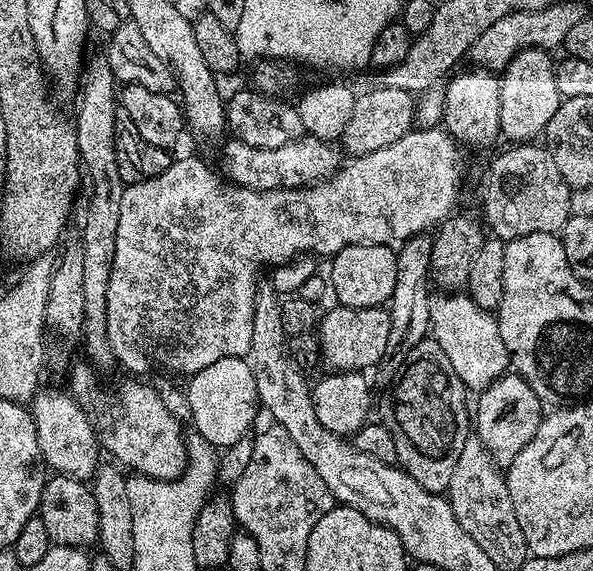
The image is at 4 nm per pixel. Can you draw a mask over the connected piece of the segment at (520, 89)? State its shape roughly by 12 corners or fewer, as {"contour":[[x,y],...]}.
{"contour":[[521,50],[500,71],[509,144],[544,135],[559,112],[554,55]]}

